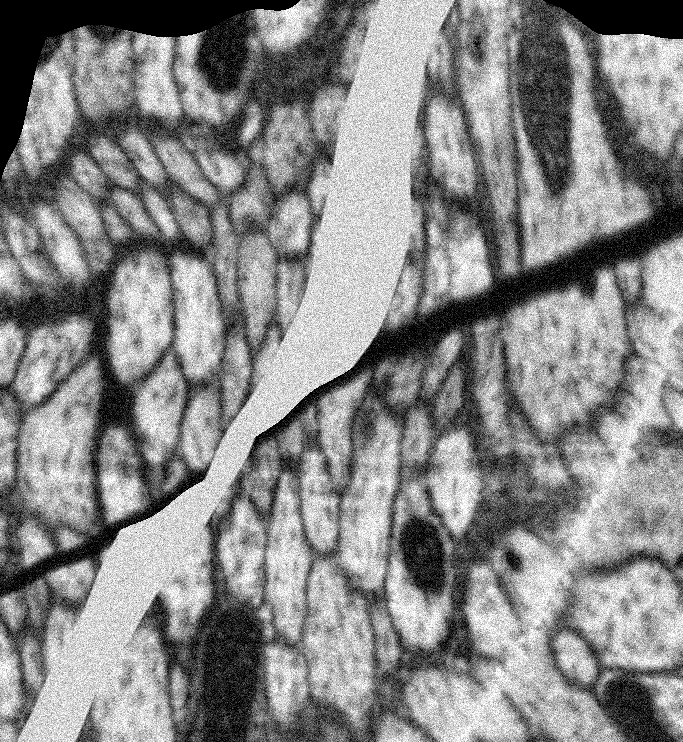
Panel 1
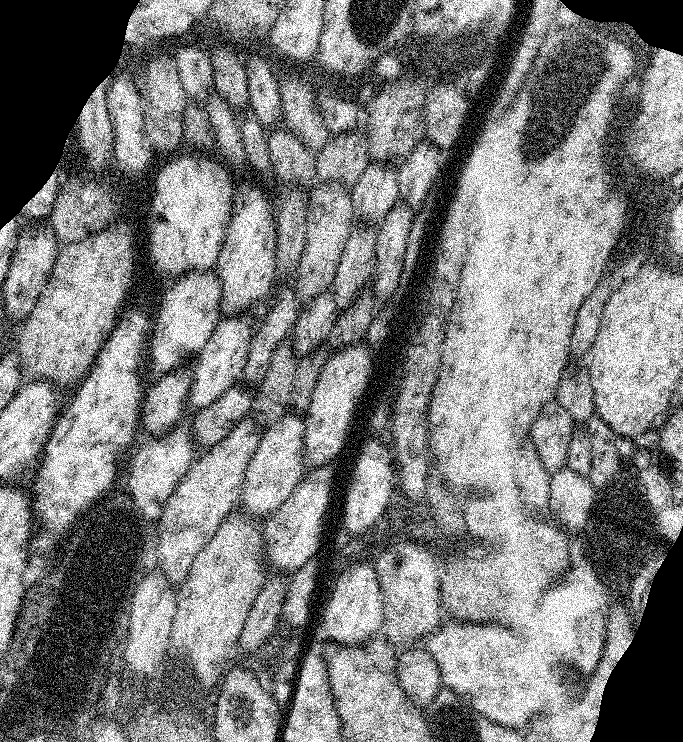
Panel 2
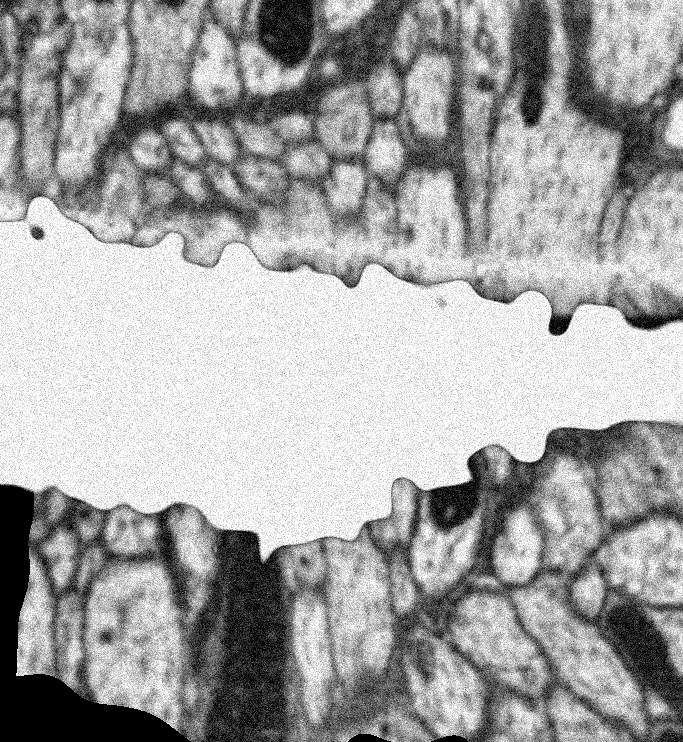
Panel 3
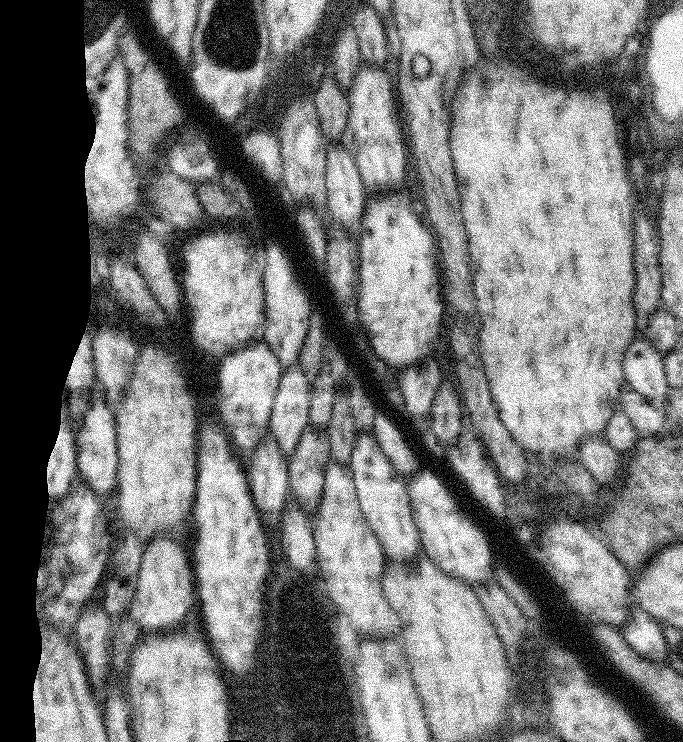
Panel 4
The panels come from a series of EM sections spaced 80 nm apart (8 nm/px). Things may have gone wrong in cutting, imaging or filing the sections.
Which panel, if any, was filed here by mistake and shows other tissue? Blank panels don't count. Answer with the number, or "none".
none

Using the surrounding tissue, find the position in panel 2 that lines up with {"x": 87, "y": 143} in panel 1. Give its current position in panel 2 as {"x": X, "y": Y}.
{"x": 208, "y": 24}

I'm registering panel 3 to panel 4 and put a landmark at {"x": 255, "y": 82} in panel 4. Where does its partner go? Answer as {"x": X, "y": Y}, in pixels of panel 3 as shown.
{"x": 303, "y": 82}

